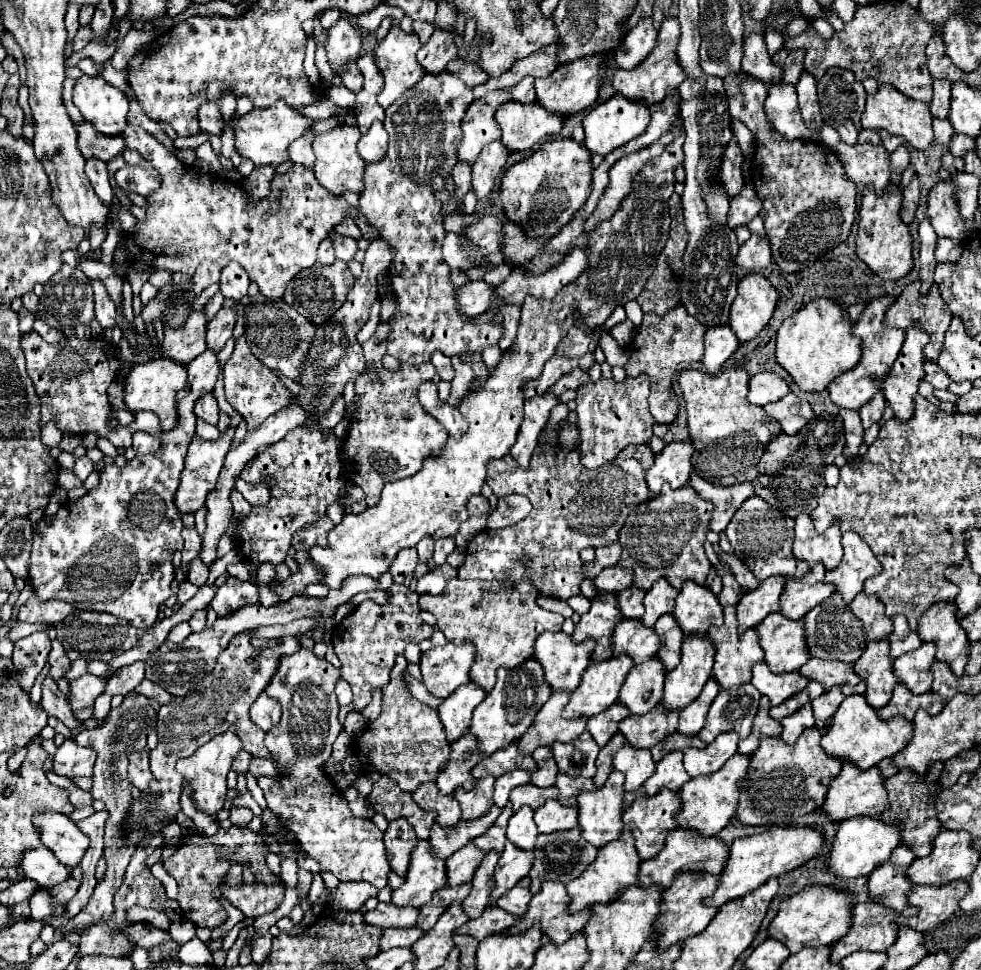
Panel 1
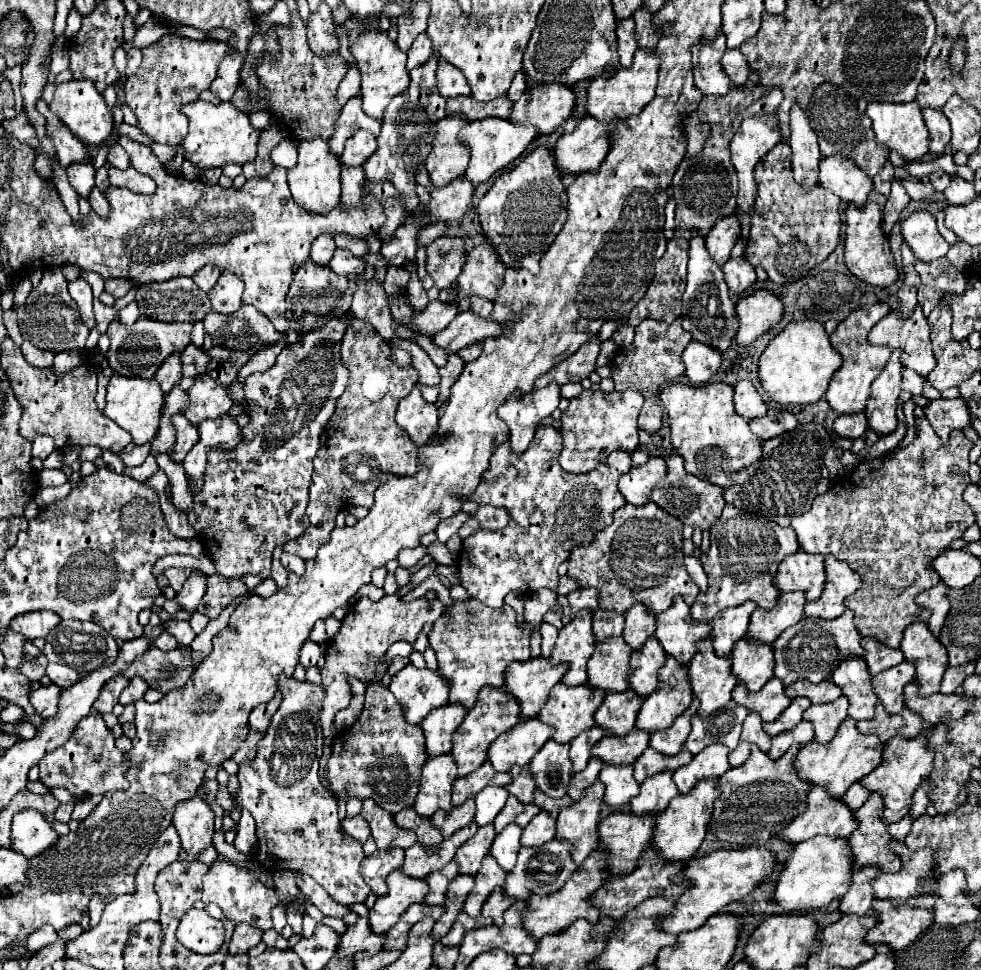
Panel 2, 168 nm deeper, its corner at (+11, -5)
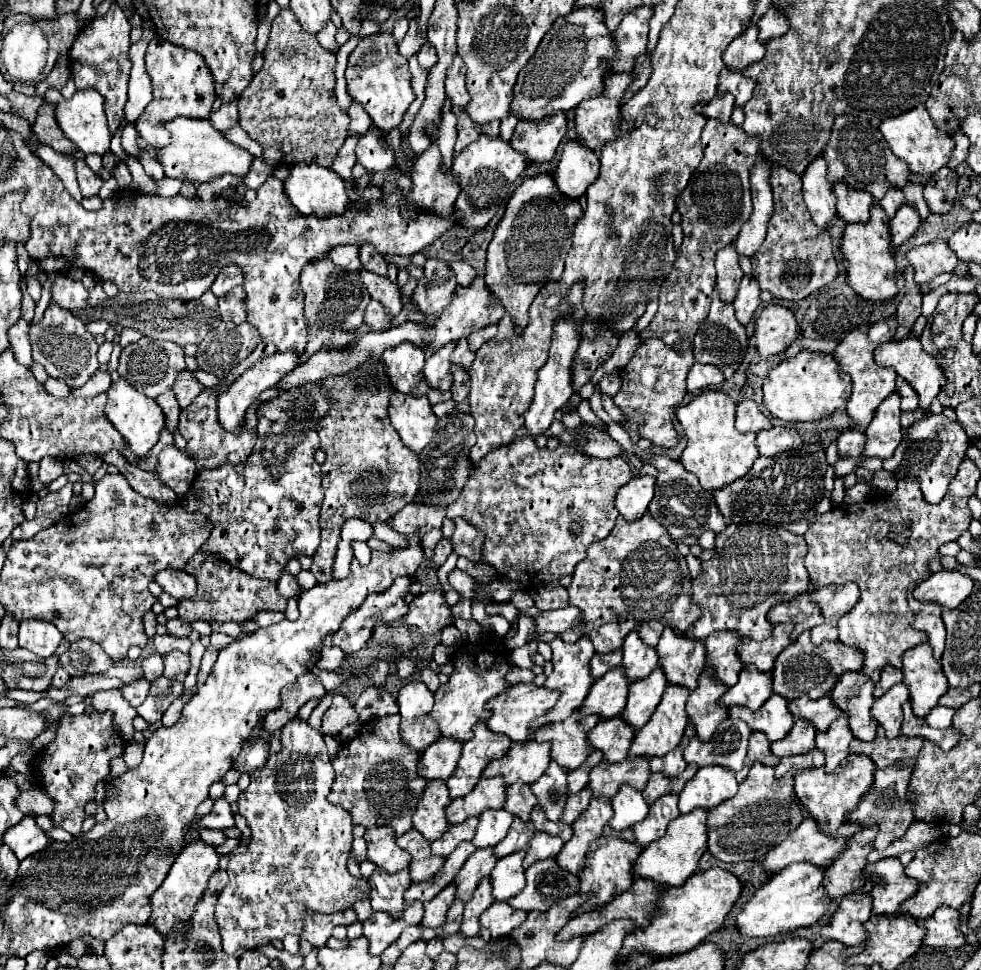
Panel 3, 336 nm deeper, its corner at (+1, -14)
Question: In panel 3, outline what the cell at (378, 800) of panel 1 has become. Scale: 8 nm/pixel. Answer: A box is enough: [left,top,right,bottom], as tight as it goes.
[364,826,410,874]

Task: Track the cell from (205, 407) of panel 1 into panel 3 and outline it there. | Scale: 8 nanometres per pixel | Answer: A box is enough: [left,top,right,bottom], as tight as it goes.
[154,446,196,498]

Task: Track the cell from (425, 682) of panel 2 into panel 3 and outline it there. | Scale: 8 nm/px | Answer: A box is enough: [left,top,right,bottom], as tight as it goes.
[398,680,440,752]

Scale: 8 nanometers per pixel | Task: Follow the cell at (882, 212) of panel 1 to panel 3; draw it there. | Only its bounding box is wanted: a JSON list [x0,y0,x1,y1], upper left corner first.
[840,220,898,302]

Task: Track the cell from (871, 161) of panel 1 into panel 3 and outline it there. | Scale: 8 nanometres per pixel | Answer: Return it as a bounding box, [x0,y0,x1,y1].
[834,182,874,224]

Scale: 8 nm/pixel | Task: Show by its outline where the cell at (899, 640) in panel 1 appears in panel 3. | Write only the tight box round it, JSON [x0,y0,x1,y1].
[874,666,902,698]

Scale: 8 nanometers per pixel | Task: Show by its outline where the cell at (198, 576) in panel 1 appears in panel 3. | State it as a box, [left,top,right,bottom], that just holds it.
[154,570,196,600]

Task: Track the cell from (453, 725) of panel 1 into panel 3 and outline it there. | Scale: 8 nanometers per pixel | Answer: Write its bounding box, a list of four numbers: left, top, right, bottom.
[418,738,462,780]

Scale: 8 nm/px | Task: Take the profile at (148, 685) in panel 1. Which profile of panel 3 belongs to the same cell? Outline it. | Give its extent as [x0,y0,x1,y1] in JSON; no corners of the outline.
[120,680,150,708]

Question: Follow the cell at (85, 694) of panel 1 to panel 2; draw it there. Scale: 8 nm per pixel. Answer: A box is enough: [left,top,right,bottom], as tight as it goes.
[30,683,62,717]

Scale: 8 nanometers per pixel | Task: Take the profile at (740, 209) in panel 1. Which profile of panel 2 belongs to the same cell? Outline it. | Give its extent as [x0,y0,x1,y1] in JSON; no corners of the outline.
[706,215,740,265]

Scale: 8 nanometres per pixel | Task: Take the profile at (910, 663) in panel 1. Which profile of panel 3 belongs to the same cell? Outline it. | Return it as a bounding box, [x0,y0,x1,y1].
[872,684,908,740]

